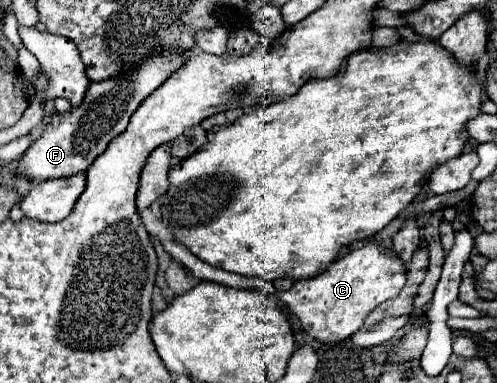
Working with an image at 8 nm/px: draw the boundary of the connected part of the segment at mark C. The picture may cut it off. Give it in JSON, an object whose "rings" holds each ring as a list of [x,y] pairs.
{"rings":[[[383,242],[383,244],[365,244],[363,248],[351,250],[343,258],[337,258],[335,262],[331,262],[325,272],[321,272],[313,278],[297,280],[291,290],[279,292],[277,296],[299,318],[303,330],[309,336],[313,336],[315,340],[319,340],[323,344],[335,344],[335,342],[341,342],[341,340],[353,336],[363,326],[363,322],[365,322],[365,318],[371,310],[375,310],[379,304],[383,304],[385,300],[389,300],[389,298],[393,298],[401,292],[401,288],[405,284],[405,272],[407,270],[405,270],[403,262],[397,256],[393,256],[387,242]]]}

